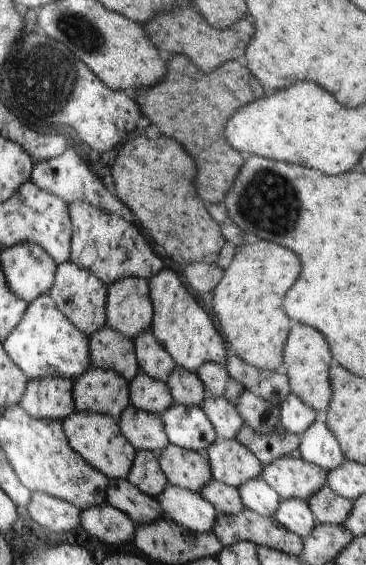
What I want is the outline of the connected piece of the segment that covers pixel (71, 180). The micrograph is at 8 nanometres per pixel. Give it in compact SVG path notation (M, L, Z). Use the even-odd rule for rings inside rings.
M66 148L66 151L63 151L54 159L35 162L31 171L31 180L40 189L57 195L67 204L71 201L86 200L88 203L98 206L108 213L122 216L128 223L136 223L136 217L130 213L130 209L128 209L124 203L120 203L114 195L110 195L110 193L106 191L106 187L98 181L98 177L94 177L94 173L88 169L88 166L82 163L82 158L74 148Z

